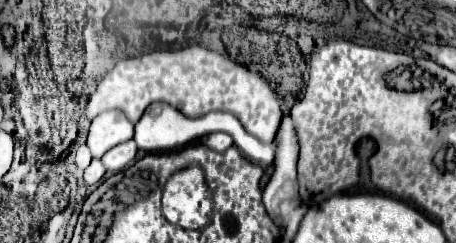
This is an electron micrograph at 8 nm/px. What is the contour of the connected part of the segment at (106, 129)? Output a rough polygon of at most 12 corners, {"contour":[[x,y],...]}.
{"contour":[[118,110],[98,114],[88,132],[92,158],[134,136]]}

